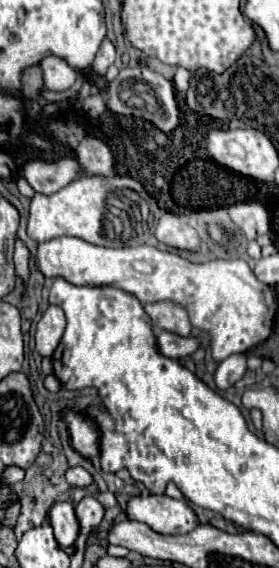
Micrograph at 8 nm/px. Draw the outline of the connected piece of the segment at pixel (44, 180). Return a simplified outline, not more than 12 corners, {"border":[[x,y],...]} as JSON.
{"border":[[77,158],[31,160],[23,174],[49,196],[79,176]]}

